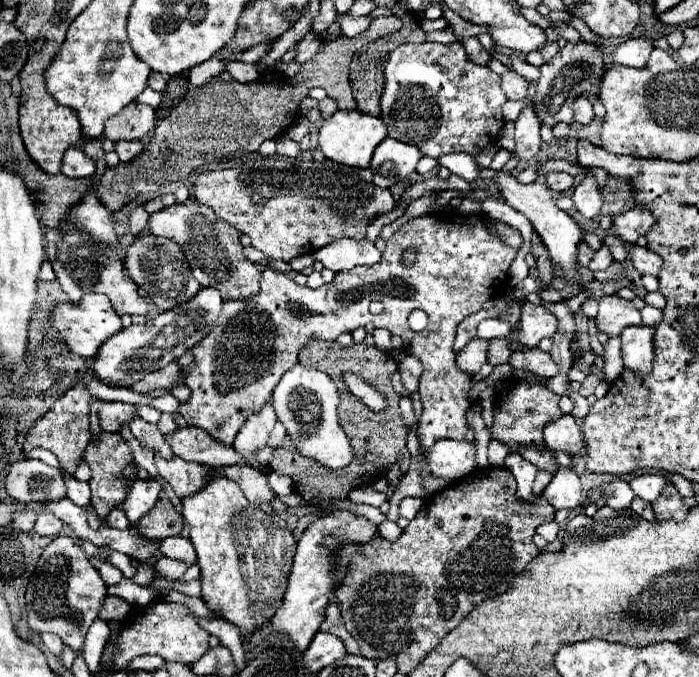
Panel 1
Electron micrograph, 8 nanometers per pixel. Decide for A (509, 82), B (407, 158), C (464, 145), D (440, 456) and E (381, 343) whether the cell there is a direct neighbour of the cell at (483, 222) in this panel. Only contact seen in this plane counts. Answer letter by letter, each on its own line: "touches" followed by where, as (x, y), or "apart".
A: apart
B: apart
C: apart
D: touches (448, 438)
E: touches (386, 329)

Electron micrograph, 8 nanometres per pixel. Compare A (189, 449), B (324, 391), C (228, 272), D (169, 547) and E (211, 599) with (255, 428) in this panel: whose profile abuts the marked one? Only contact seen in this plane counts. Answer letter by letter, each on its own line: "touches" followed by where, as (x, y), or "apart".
A: touches (240, 453)
B: touches (274, 409)
C: apart
D: apart
E: apart

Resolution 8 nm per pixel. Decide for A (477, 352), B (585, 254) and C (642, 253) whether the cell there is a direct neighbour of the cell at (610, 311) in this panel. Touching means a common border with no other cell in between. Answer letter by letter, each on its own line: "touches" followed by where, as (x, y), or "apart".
A: apart
B: apart
C: apart

